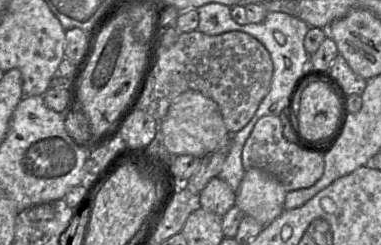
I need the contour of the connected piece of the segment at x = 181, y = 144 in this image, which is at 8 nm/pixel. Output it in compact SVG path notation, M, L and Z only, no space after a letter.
M194 90L182 93L171 103L167 114L159 121L159 130L170 156L190 154L198 158L226 146L233 135L226 129L217 104Z

